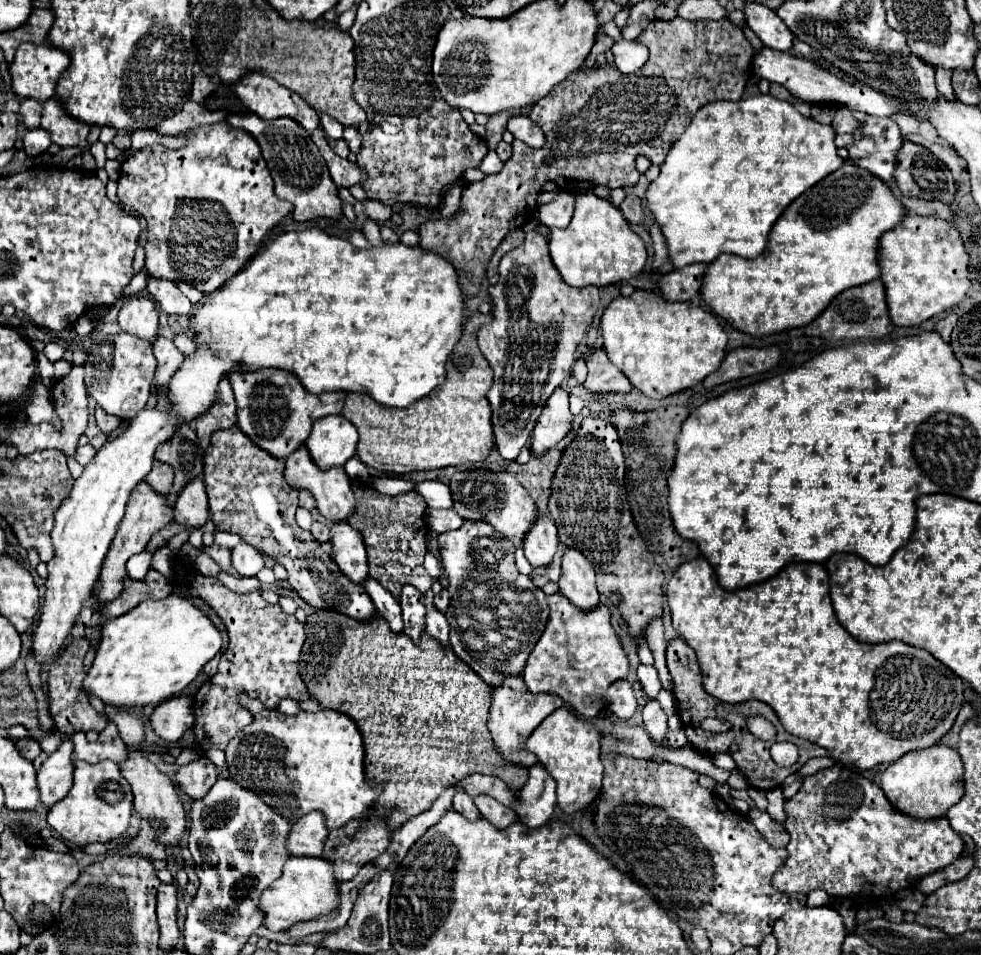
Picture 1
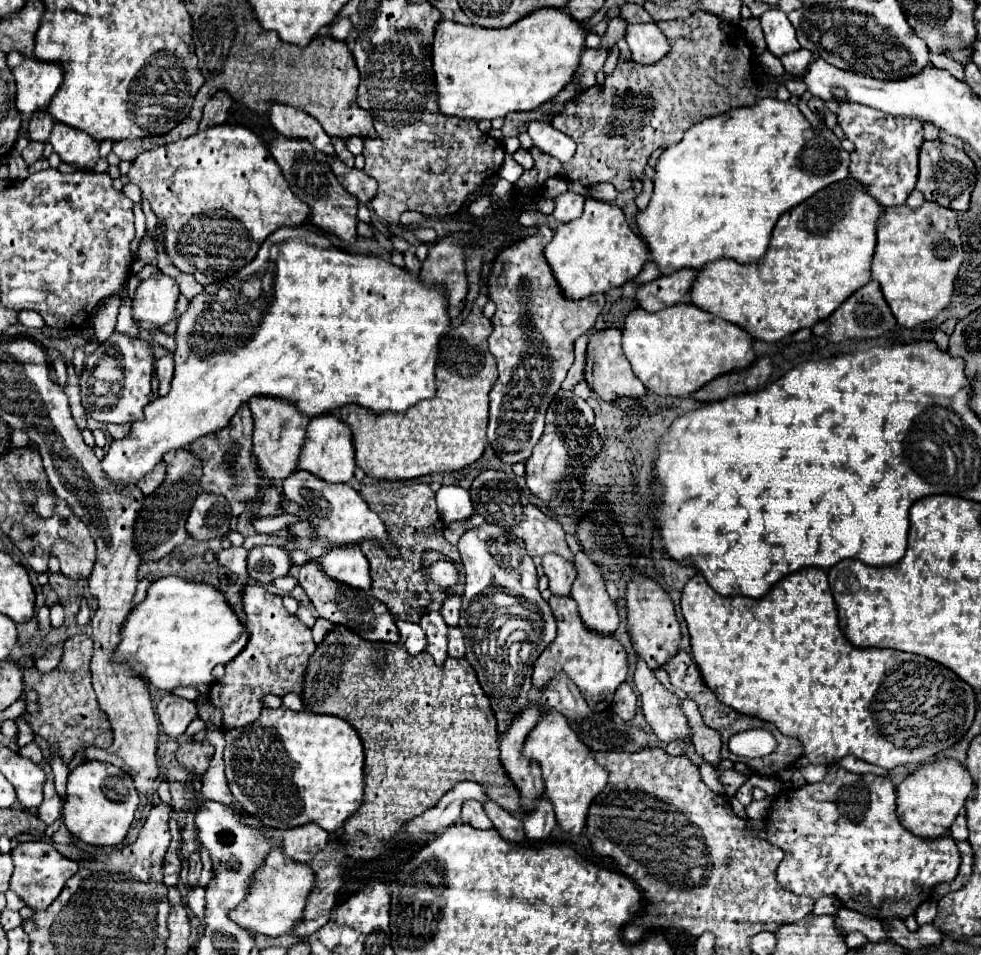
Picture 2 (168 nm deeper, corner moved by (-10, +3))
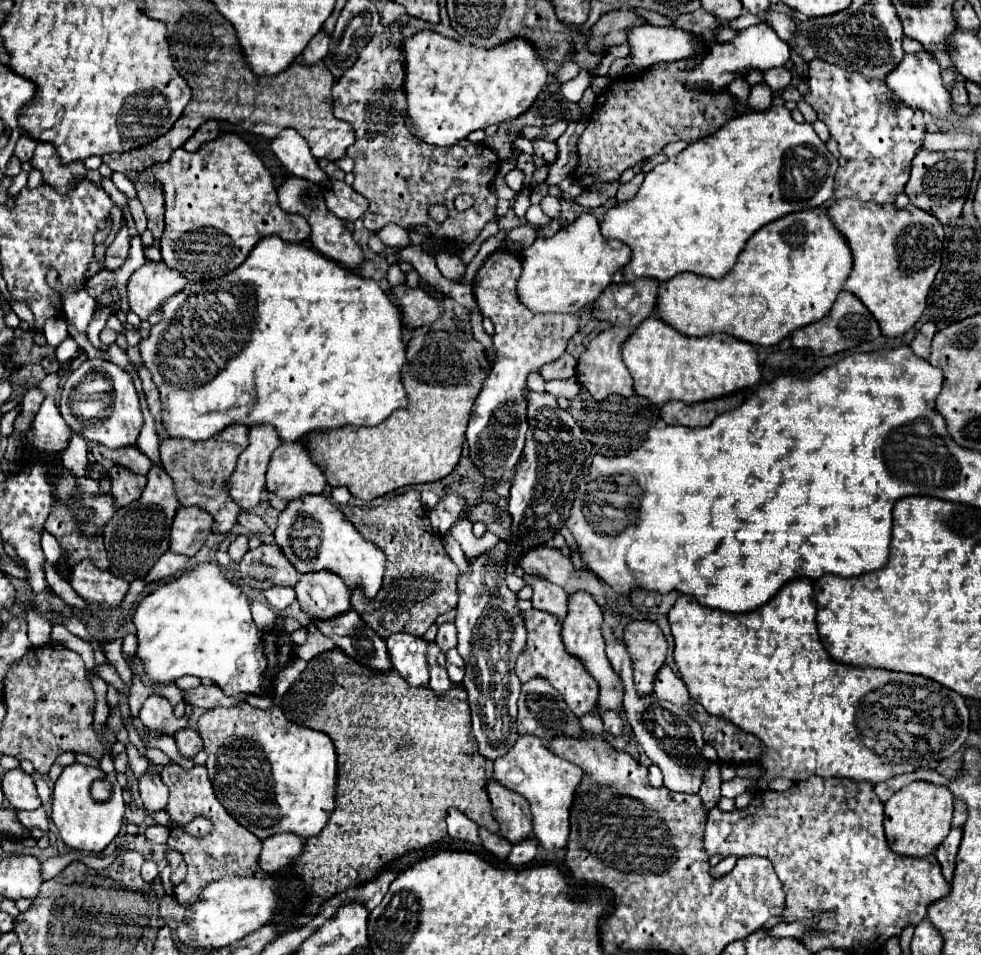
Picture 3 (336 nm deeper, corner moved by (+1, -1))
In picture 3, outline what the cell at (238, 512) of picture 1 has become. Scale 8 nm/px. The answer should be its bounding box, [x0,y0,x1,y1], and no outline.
[317,610,391,672]

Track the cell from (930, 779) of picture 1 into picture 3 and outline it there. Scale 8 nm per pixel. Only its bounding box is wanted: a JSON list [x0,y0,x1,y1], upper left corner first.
[885,782,953,858]

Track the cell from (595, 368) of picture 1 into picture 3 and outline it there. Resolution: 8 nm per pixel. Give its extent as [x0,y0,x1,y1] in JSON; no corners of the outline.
[577,326,633,400]

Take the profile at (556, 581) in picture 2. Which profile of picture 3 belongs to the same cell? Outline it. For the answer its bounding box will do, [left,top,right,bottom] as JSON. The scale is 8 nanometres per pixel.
[523,574,569,620]

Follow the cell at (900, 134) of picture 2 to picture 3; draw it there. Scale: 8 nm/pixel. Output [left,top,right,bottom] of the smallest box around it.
[803,60,925,204]

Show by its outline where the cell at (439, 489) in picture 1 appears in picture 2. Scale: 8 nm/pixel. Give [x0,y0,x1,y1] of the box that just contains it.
[436,486,474,522]

